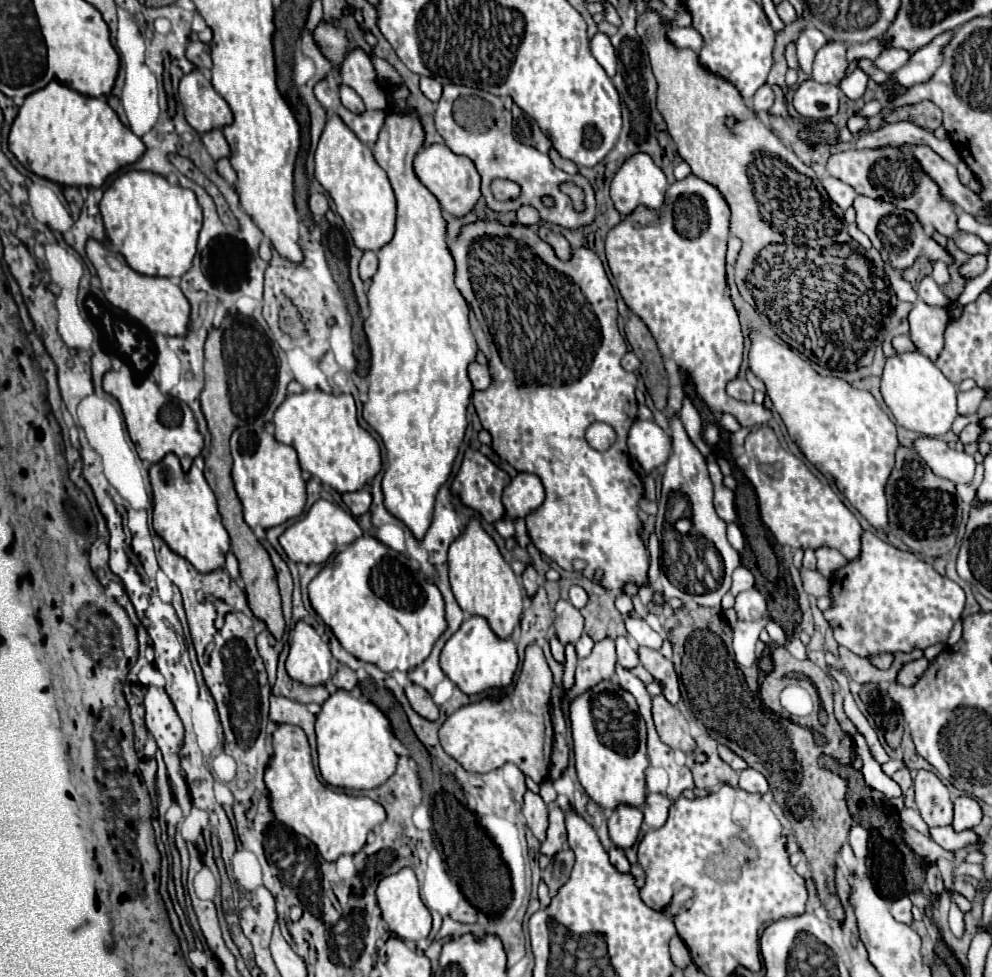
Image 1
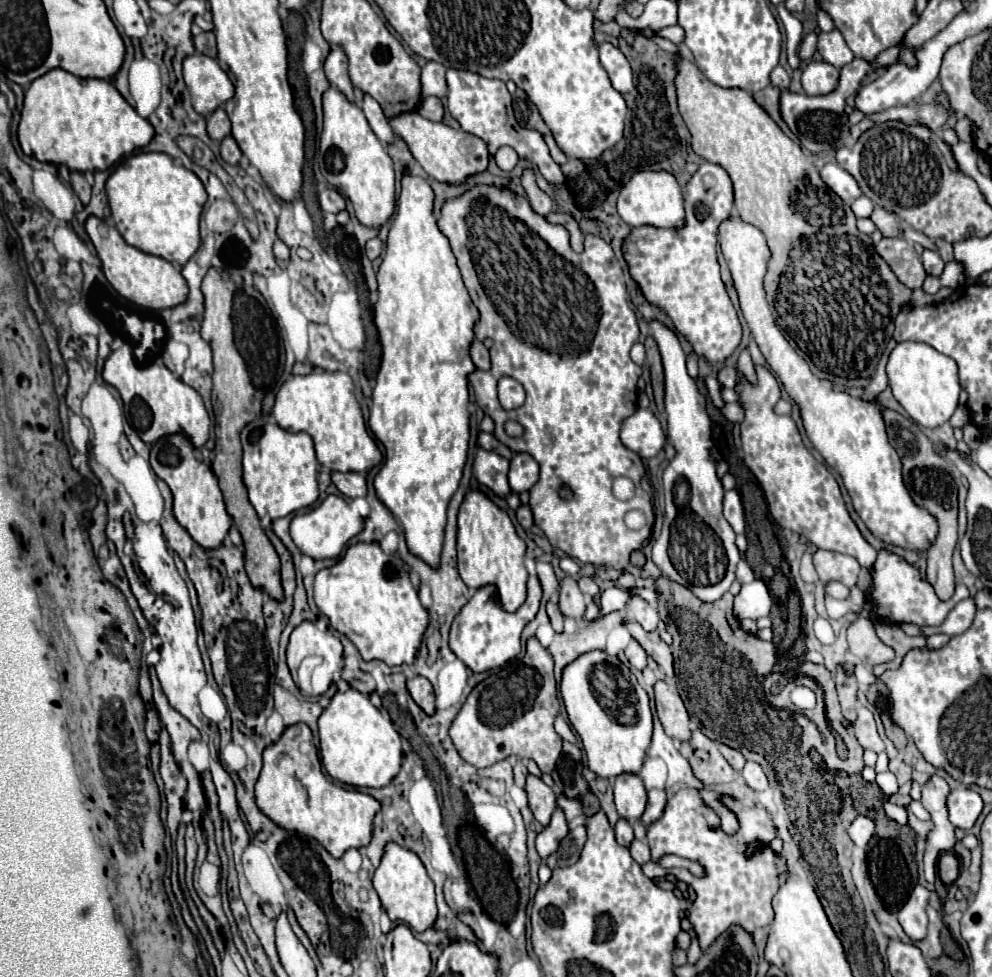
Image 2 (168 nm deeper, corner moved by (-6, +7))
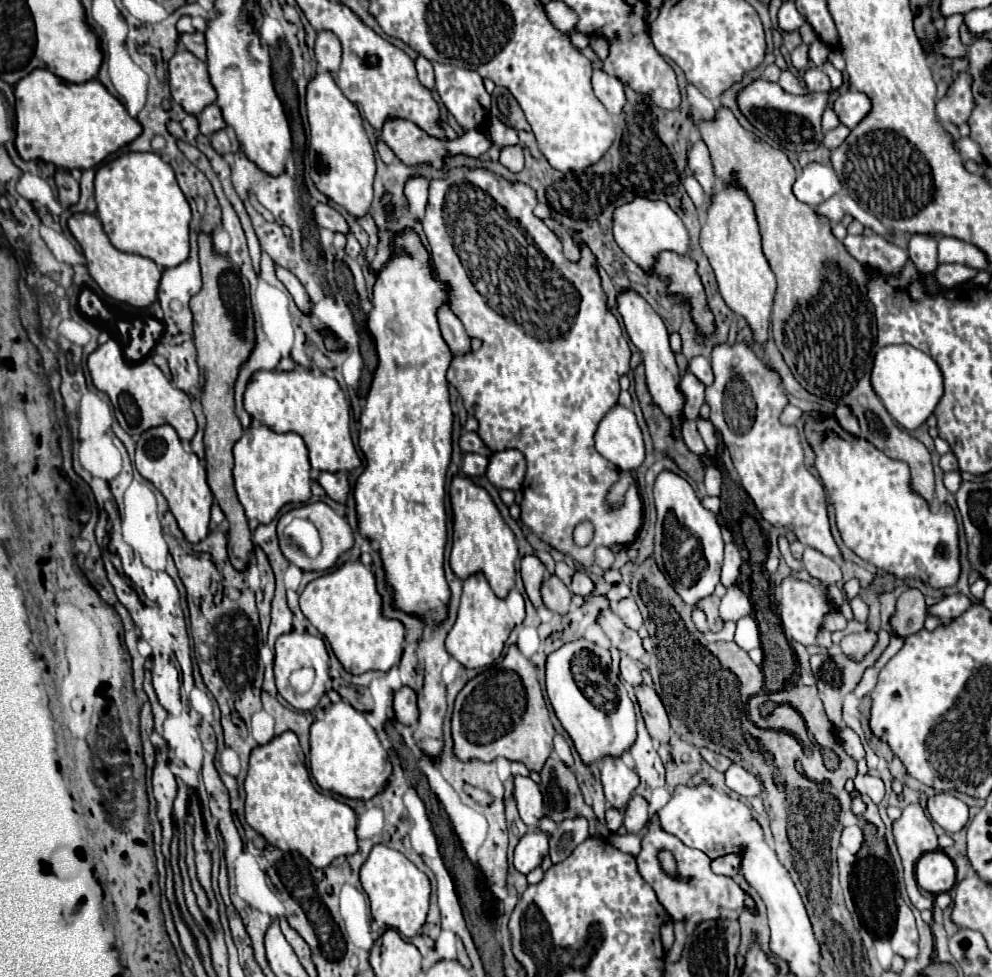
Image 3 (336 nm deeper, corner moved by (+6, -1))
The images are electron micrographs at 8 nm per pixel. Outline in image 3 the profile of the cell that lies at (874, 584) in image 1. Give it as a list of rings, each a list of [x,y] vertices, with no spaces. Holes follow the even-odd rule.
[[[956,593],[956,595],[944,597],[940,603],[932,605],[932,607],[930,607],[930,613],[942,617],[944,621],[952,621],[952,619],[956,619],[958,615],[962,615],[970,605],[972,605],[972,601],[970,601],[966,595]]]

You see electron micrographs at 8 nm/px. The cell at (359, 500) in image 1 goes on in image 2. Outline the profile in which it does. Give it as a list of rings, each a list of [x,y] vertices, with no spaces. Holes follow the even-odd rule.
[[[332,473],[332,483],[346,497],[366,497],[366,479],[358,473]]]

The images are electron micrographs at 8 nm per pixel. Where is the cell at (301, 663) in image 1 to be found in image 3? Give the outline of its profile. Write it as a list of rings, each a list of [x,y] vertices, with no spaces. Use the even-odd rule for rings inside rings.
[[[286,633],[284,637],[278,637],[276,639],[276,657],[274,657],[274,677],[276,677],[276,687],[280,691],[280,695],[296,709],[300,711],[310,711],[318,705],[320,697],[324,695],[326,691],[326,681],[328,681],[328,651],[326,651],[326,645],[320,637],[314,637],[310,633]],[[302,667],[312,667],[316,671],[316,685],[312,687],[312,695],[296,695],[296,691],[292,689],[290,685],[290,673],[296,671],[296,669],[302,669]]]

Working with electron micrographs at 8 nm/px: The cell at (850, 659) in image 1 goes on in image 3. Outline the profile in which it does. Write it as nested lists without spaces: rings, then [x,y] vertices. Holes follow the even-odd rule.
[[[870,629],[860,631],[860,633],[844,635],[842,641],[840,641],[842,651],[844,651],[848,657],[852,657],[854,661],[860,661],[874,645],[876,645],[876,633],[870,631]]]

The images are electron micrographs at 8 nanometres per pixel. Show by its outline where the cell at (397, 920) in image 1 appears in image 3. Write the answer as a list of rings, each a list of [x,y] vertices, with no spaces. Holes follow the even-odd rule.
[[[374,845],[360,869],[360,883],[370,899],[372,917],[378,927],[396,929],[404,937],[414,937],[420,931],[430,905],[430,881],[426,873],[410,863],[400,851],[386,845]]]

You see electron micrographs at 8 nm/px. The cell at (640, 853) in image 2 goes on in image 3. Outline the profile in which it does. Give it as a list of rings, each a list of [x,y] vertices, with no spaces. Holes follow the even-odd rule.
[[[614,833],[612,837],[610,837],[610,843],[616,847],[616,849],[620,849],[620,851],[624,851],[624,853],[630,853],[630,855],[638,855],[640,853],[640,837],[638,835],[632,835],[632,833],[628,833],[628,835],[618,835],[618,833]]]

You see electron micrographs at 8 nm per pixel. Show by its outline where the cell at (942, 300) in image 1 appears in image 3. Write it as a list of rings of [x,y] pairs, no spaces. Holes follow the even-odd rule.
[[[922,233],[912,235],[908,243],[908,255],[914,261],[914,265],[920,269],[920,273],[932,273],[938,267],[936,245],[938,239],[934,235],[922,235]]]

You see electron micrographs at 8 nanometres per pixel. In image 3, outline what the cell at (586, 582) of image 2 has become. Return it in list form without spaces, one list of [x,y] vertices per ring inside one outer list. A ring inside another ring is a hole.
[[[576,571],[572,577],[572,593],[578,593],[582,597],[586,597],[588,593],[594,591],[594,583],[590,581],[590,577],[584,571]]]

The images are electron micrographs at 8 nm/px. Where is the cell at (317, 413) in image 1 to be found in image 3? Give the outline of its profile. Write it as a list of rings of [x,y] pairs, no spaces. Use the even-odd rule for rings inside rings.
[[[297,366],[292,371],[256,371],[246,385],[244,409],[252,419],[278,433],[298,433],[310,453],[310,463],[318,471],[350,471],[360,465],[360,457],[350,437],[350,405],[338,381],[318,371]]]

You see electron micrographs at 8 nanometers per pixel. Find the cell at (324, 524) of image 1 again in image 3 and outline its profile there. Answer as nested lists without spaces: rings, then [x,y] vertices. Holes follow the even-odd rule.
[[[308,503],[308,505],[296,507],[296,509],[288,511],[286,515],[282,515],[280,521],[278,521],[278,537],[280,537],[280,549],[282,549],[284,557],[286,557],[290,563],[294,563],[296,567],[300,567],[302,571],[326,571],[326,569],[334,567],[334,563],[338,561],[338,557],[354,545],[353,531],[350,529],[348,521],[346,521],[344,517],[340,517],[340,515],[338,515],[332,507],[328,507],[326,503]],[[294,517],[308,519],[308,521],[312,521],[312,523],[318,527],[320,537],[322,537],[322,553],[320,553],[320,557],[316,557],[316,559],[306,559],[300,551],[296,551],[296,549],[292,549],[292,547],[286,545],[286,539],[284,539],[284,535],[282,535],[282,529],[284,529]]]

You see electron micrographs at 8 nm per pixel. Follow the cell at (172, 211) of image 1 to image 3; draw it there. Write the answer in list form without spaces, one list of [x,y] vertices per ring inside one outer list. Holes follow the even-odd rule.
[[[152,151],[122,153],[96,171],[94,187],[98,219],[116,249],[148,257],[162,269],[176,267],[188,259],[190,205],[176,183],[174,169],[160,155]]]

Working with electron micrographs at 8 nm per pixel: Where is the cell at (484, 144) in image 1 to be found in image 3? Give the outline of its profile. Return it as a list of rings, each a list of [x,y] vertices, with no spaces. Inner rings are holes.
[[[438,61],[434,63],[434,71],[436,89],[464,131],[484,125],[490,111],[490,95],[482,85],[482,77],[476,71]]]

